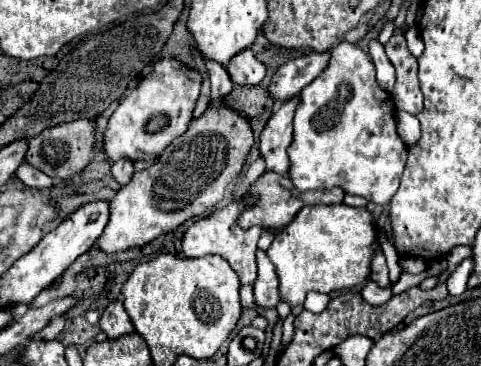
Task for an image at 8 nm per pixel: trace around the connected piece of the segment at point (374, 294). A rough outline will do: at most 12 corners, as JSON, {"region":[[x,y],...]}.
{"region":[[368,281],[360,291],[366,303],[384,305],[392,297],[392,283],[380,289]]}

